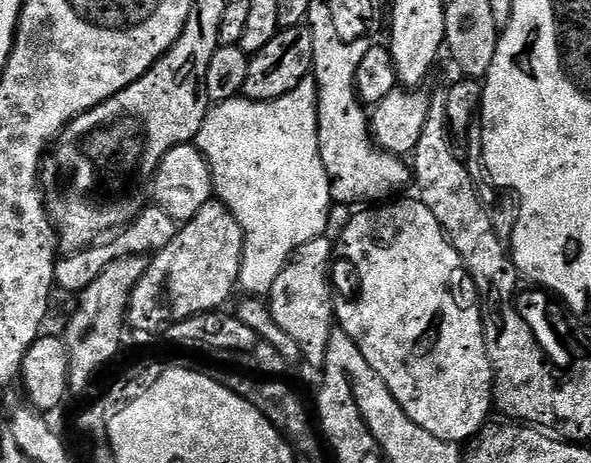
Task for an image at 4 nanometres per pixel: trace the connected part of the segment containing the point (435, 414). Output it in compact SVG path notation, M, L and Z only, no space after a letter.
M393 200L388 204L373 204L368 208L358 209L354 213L357 215L342 228L339 254L340 257L342 254L357 269L357 274L361 277L361 295L354 302L338 301L335 306L335 318L340 329L345 330L347 336L351 336L351 340L355 340L359 352L363 352L363 360L367 360L367 364L371 364L371 368L375 368L375 372L379 372L383 384L387 384L387 388L391 388L391 396L395 396L399 408L403 408L403 412L407 412L411 421L419 424L419 428L423 428L441 442L465 444L476 438L478 432L487 425L490 421L489 409L492 411L495 406L493 401L493 369L489 363L489 357L485 355L485 324L481 320L481 307L472 297L470 297L471 299L465 298L460 302L461 285L464 282L466 285L467 271L465 265L461 263L459 252L455 252L455 248L449 243L449 238L443 232L439 220L435 220L435 212L431 212L431 208L427 208L427 204L423 204L420 200L401 201L405 200Z

